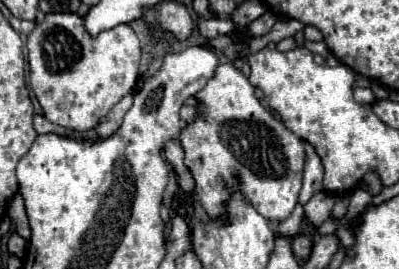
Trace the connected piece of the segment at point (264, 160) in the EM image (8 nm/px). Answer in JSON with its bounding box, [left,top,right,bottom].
[177,64,305,222]

